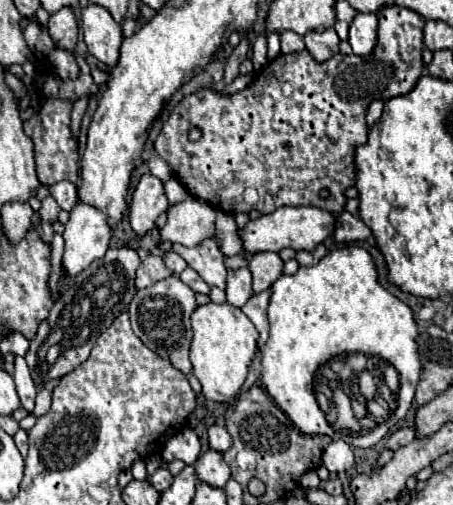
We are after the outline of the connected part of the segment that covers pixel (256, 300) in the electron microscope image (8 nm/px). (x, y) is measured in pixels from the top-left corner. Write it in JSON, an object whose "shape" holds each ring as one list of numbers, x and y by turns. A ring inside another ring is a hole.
{"shape":[[271,288,263,290,261,294,255,294,249,298,249,302,243,306,243,312,249,316,249,320,255,324,255,328,259,330,261,338,259,338,259,348,265,344,267,334,269,334,269,324,267,324,267,306,269,306,269,298,271,298]]}

